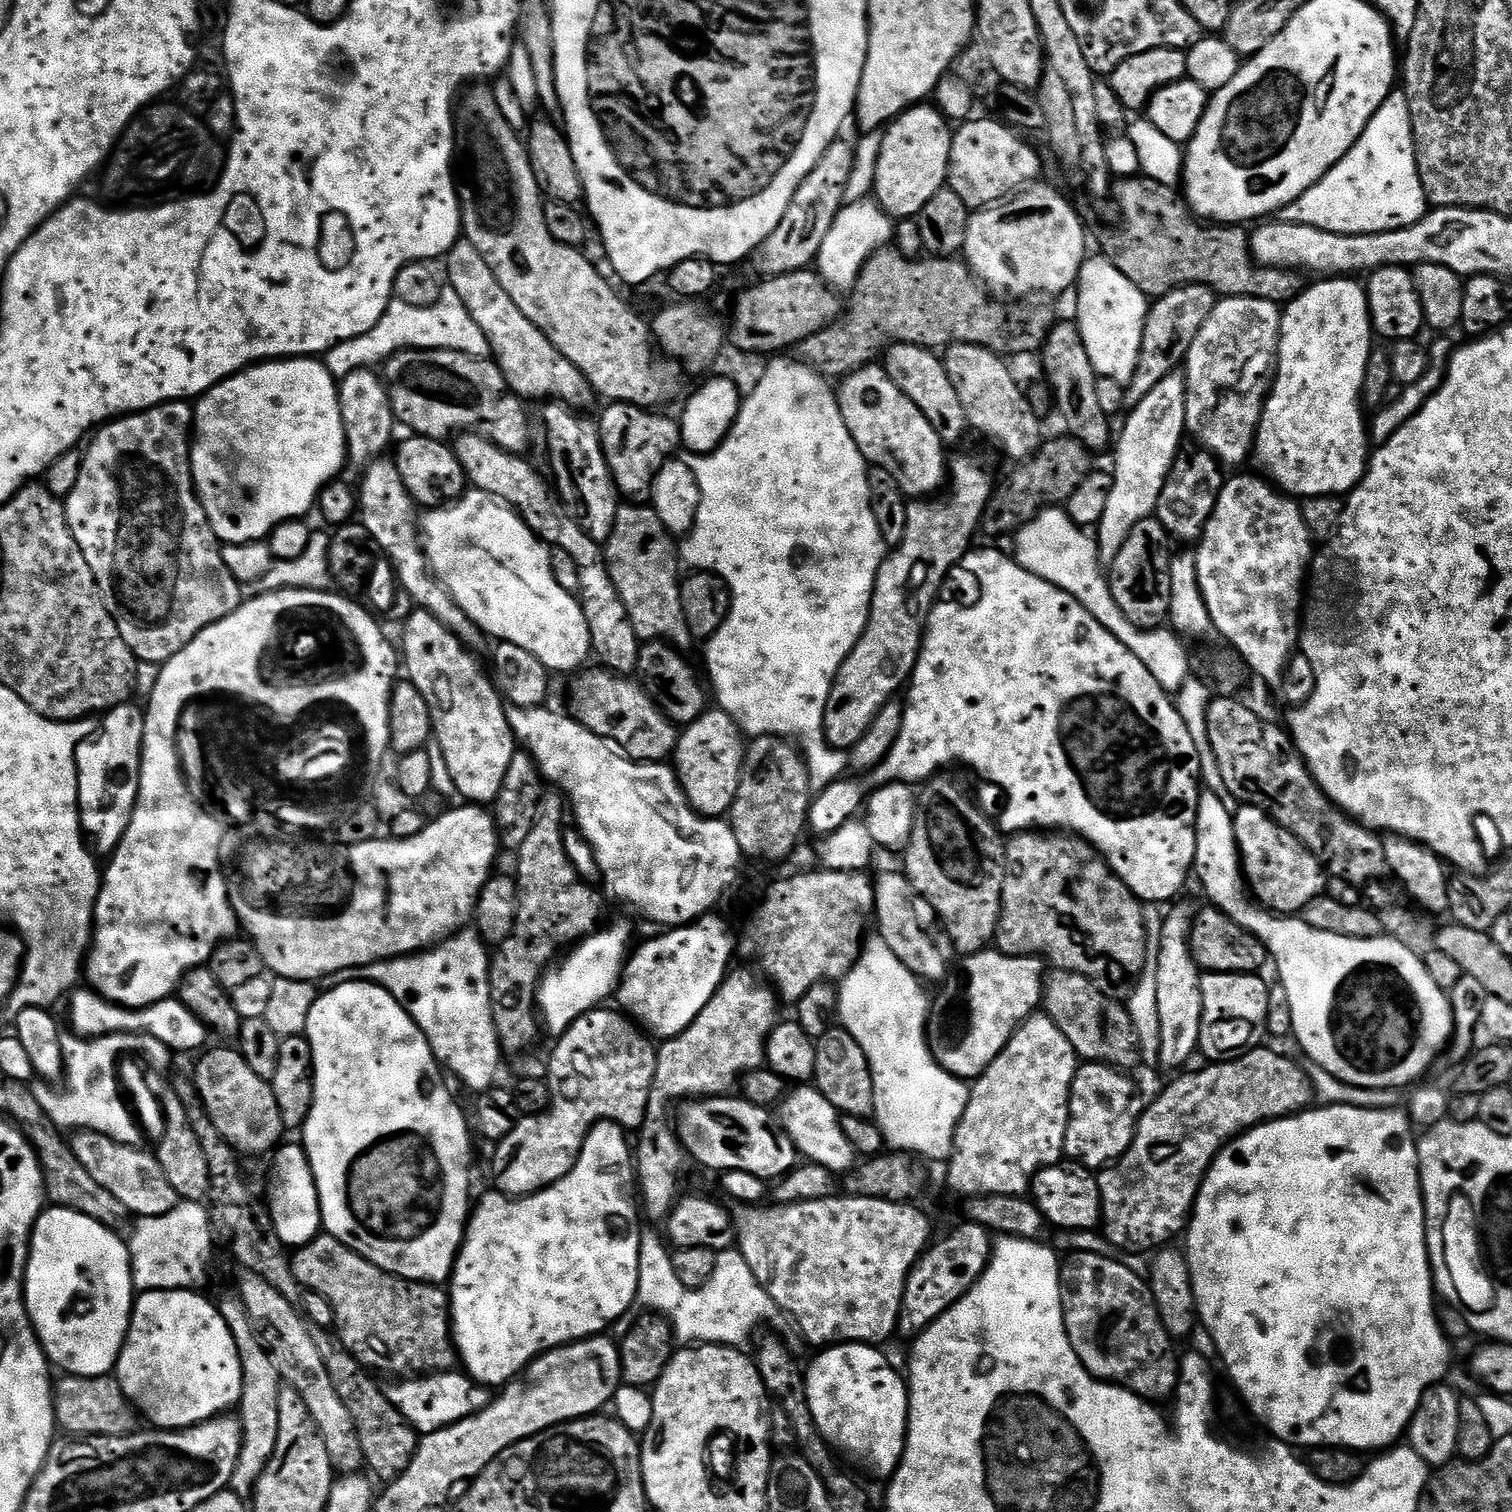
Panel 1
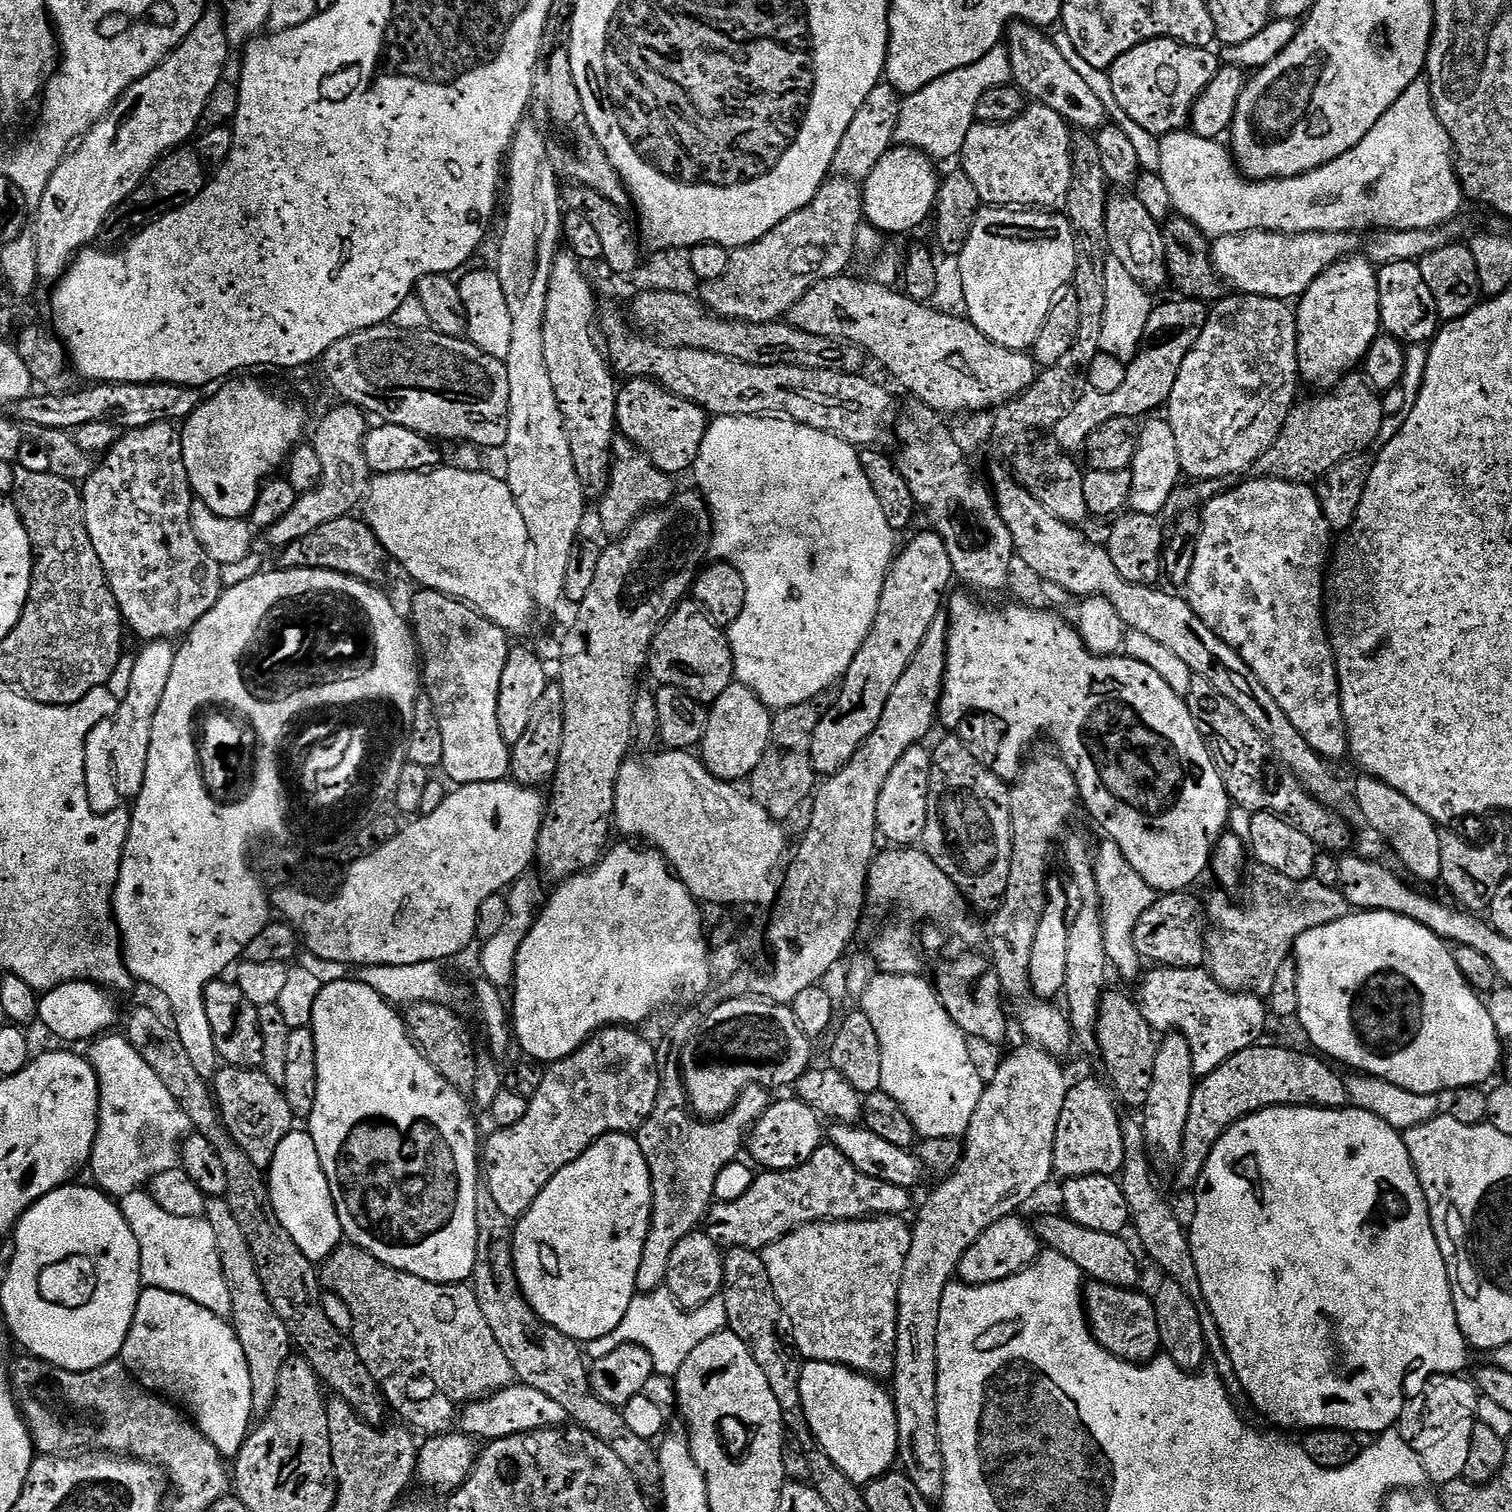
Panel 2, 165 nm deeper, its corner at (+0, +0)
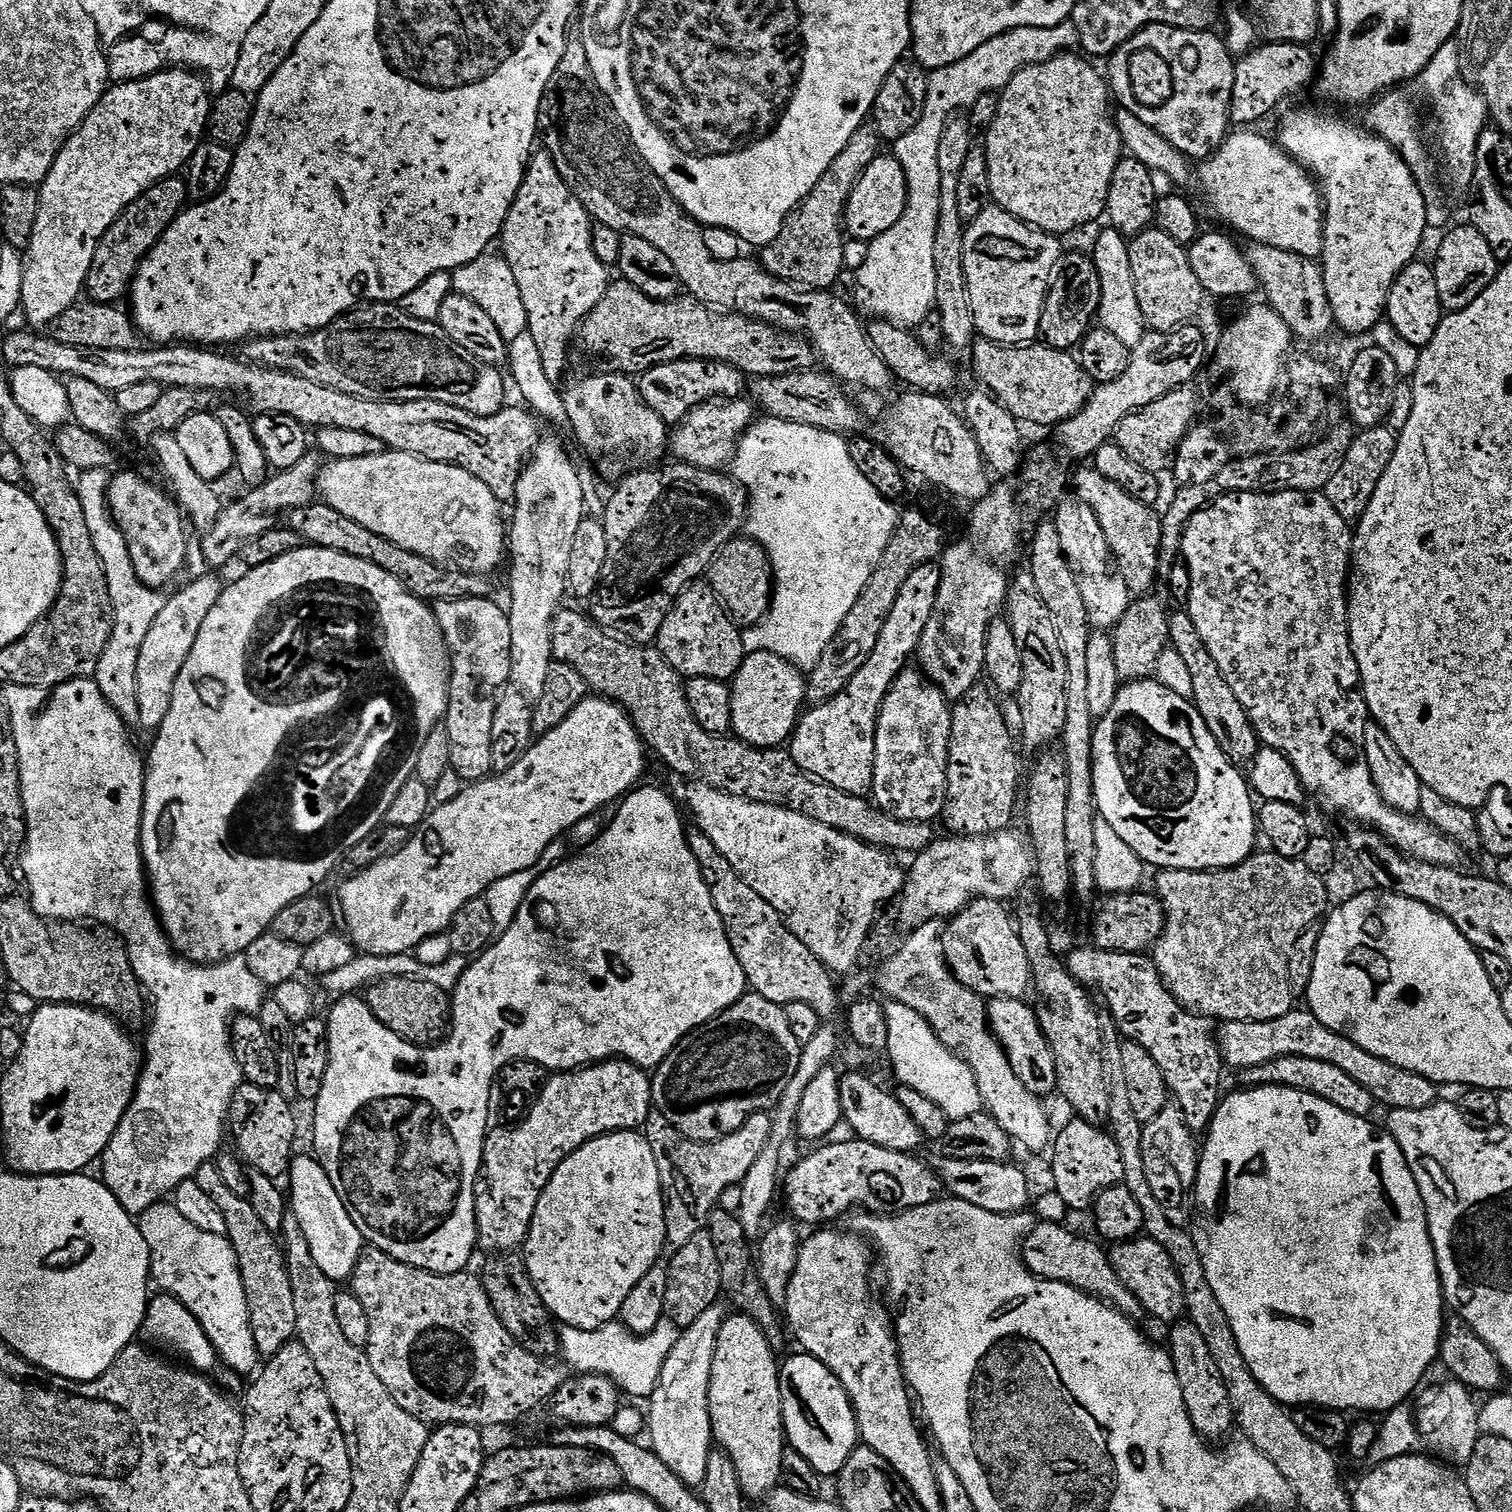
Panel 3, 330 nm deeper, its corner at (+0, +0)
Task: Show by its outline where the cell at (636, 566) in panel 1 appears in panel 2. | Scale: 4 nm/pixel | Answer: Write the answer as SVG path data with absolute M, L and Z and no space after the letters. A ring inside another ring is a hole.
M623 438L612 441L612 471L608 473L608 485L604 495L599 497L600 524L608 538L619 538L635 524L641 516L665 506L671 505L674 495L673 477L658 470L654 462L639 448Z

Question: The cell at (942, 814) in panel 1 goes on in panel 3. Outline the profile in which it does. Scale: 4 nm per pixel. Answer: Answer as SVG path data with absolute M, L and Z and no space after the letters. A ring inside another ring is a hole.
M977 686L971 688L961 700L952 704L952 733L950 734L950 750L948 751L948 800L944 803L944 814L942 824L949 828L949 833L955 834L957 837L964 836L991 836L993 832L1003 832L1009 827L1008 824L1012 820L1012 815L1018 812L1018 793L1022 788L1022 772L1020 776L1020 760L1016 757L1016 748L1012 745L1012 736L1014 740L1014 732L1008 729L1008 724L1004 721L1004 712L996 705L997 697L993 695L987 687Z

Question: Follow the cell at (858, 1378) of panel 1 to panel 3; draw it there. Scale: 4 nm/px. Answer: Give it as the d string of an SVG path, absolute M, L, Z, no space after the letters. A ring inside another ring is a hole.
M799 1355L780 1364L784 1435L790 1447L798 1450L821 1477L832 1478L846 1466L850 1454L858 1447L860 1432L856 1428L856 1415L842 1382L818 1358Z

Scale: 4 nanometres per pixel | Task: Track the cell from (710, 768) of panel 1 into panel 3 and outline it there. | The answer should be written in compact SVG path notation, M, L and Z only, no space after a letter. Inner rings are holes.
M750 652L730 681L731 735L751 748L780 748L789 743L806 704L806 676L772 652Z

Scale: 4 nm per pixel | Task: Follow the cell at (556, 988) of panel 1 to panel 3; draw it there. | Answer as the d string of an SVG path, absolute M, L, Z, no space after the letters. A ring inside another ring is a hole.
M644 787L633 788L619 801L612 825L593 844L586 845L573 860L565 858L554 867L541 871L534 886L530 886L530 894L526 894L518 910L518 918L514 918L511 926L499 933L469 963L466 974L460 979L458 991L451 997L451 1025L447 1035L439 1043L431 1047L420 1047L404 1040L400 1034L383 1025L371 1012L367 1001L356 994L337 999L333 1003L336 1005L333 1006L332 1013L327 1013L330 1066L326 1066L326 1082L322 1082L322 1094L318 1094L314 1102L314 1152L363 1239L371 1247L398 1258L398 1262L406 1262L415 1268L447 1276L463 1272L469 1267L472 1251L475 1253L478 1248L476 1193L484 1163L484 1138L490 1131L488 1107L492 1104L492 1083L497 1083L501 1070L507 1064L515 1060L533 1060L543 1068L557 1073L586 1068L590 1064L599 1064L601 1060L617 1059L628 1060L645 1070L655 1070L682 1038L689 1036L695 1028L709 1024L715 1016L734 1006L734 1002L746 995L748 979L742 966L738 966L738 958L734 958L730 938L726 938L724 923L714 906L714 898L710 898L710 890L702 878L698 858L694 858L694 850L690 850L690 842L684 833L686 821L680 817L680 808L662 789Z

